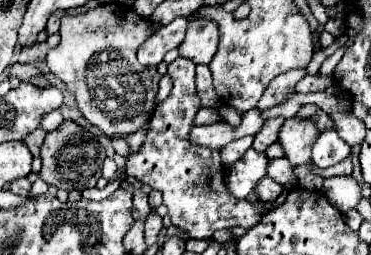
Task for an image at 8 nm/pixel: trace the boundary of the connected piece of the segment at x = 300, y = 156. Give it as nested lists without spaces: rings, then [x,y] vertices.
[[[293,116],[293,118],[285,120],[281,134],[279,134],[279,142],[283,144],[283,148],[287,152],[287,160],[293,166],[305,164],[311,158],[311,148],[319,134],[321,134],[321,130],[317,128],[317,124],[311,118]]]

